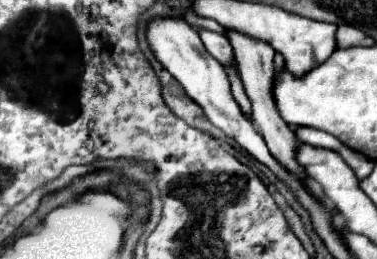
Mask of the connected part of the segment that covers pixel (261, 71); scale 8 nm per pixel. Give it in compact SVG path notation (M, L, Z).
M227 30L227 38L233 46L233 52L235 52L235 60L237 60L237 66L239 66L239 74L241 74L241 80L243 80L243 86L245 86L245 92L253 104L253 124L257 126L257 132L263 136L263 140L267 142L267 148L271 152L271 156L287 170L291 172L295 178L299 178L301 182L305 182L309 186L309 176L307 172L303 170L303 166L299 166L297 158L295 158L295 152L297 152L297 136L295 132L285 124L281 122L281 116L277 114L277 108L275 108L275 102L271 98L271 86L273 86L273 56L275 56L275 50L263 42L263 40L257 40L257 38L249 38L247 34L241 34L237 30Z

